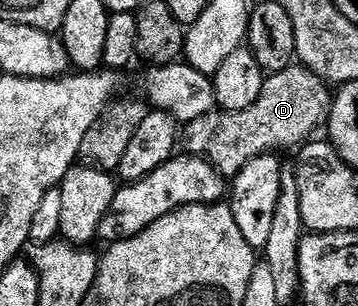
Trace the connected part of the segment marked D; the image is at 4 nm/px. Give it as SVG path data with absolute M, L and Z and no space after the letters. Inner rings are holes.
M291 65L283 71L267 74L264 89L260 89L260 97L254 105L239 111L215 109L189 123L189 154L206 160L223 179L233 180L256 156L281 152L281 147L297 148L305 144L313 136L310 134L325 124L331 98L332 91L326 80L305 65Z

